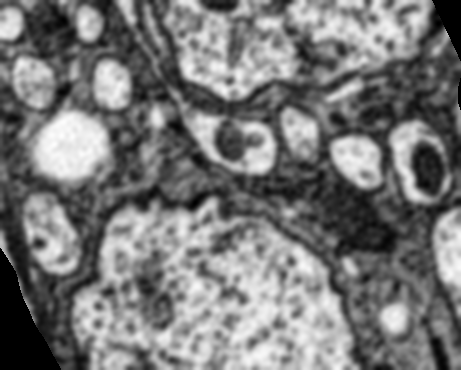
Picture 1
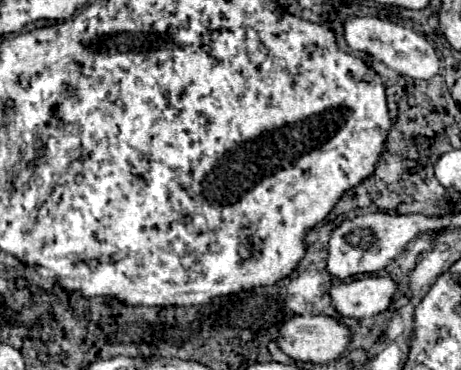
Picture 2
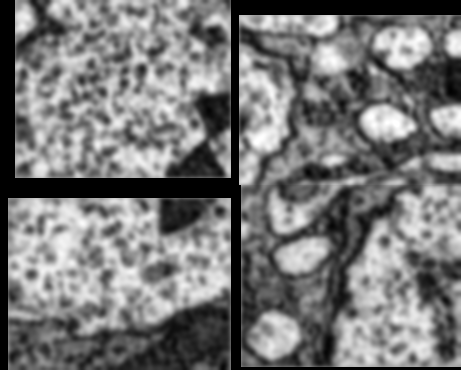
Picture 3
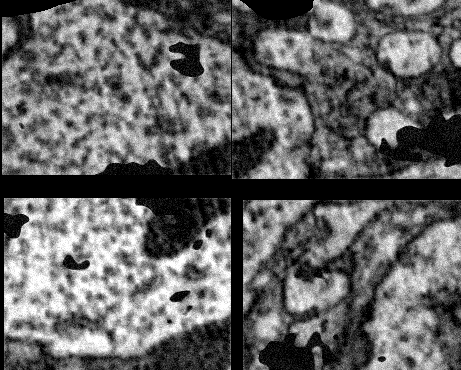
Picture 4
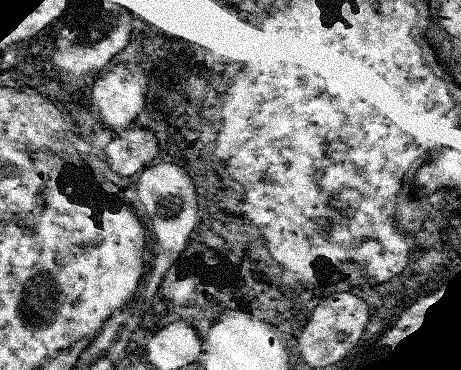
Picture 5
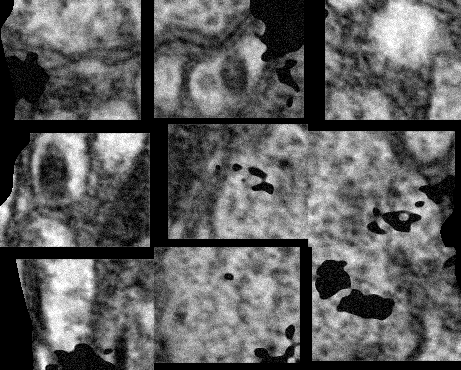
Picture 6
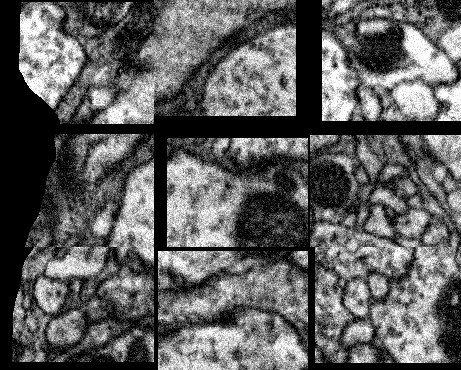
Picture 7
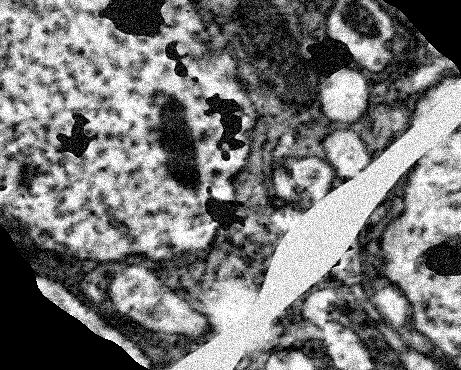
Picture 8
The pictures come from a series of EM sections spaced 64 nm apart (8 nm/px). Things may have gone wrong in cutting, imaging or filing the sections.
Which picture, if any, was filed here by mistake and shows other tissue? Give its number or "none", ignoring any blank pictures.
7

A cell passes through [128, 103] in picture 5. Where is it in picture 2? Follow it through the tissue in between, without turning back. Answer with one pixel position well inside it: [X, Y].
[319, 339]

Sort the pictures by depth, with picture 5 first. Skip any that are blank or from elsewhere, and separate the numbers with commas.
5, 1, 6, 8, 3, 4, 2

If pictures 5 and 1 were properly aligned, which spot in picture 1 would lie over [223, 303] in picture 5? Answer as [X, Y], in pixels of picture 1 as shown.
[125, 151]

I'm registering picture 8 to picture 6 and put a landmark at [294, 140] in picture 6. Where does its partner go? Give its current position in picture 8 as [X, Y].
[212, 156]

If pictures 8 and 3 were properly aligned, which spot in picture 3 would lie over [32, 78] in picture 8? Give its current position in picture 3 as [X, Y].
[66, 123]

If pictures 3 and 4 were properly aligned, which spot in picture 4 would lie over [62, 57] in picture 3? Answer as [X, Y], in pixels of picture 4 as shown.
[50, 68]

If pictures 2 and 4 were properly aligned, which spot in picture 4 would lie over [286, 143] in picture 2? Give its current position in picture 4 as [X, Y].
[223, 162]

